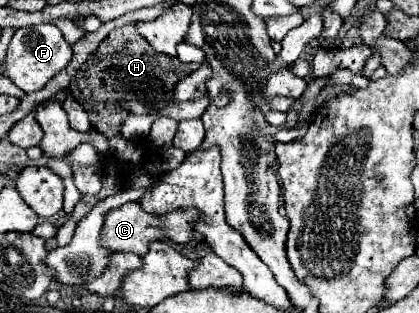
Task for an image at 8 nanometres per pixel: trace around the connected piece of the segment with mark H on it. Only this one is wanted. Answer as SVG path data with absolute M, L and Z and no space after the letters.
M125 25L121 29L115 29L107 35L103 45L79 67L77 75L73 77L69 91L75 101L83 105L83 109L89 113L89 121L93 129L103 133L105 137L113 137L117 133L117 127L121 125L121 109L115 101L161 101L165 99L175 85L199 69L199 63L181 63L177 57L169 57L163 53L157 53L139 33L133 25Z

